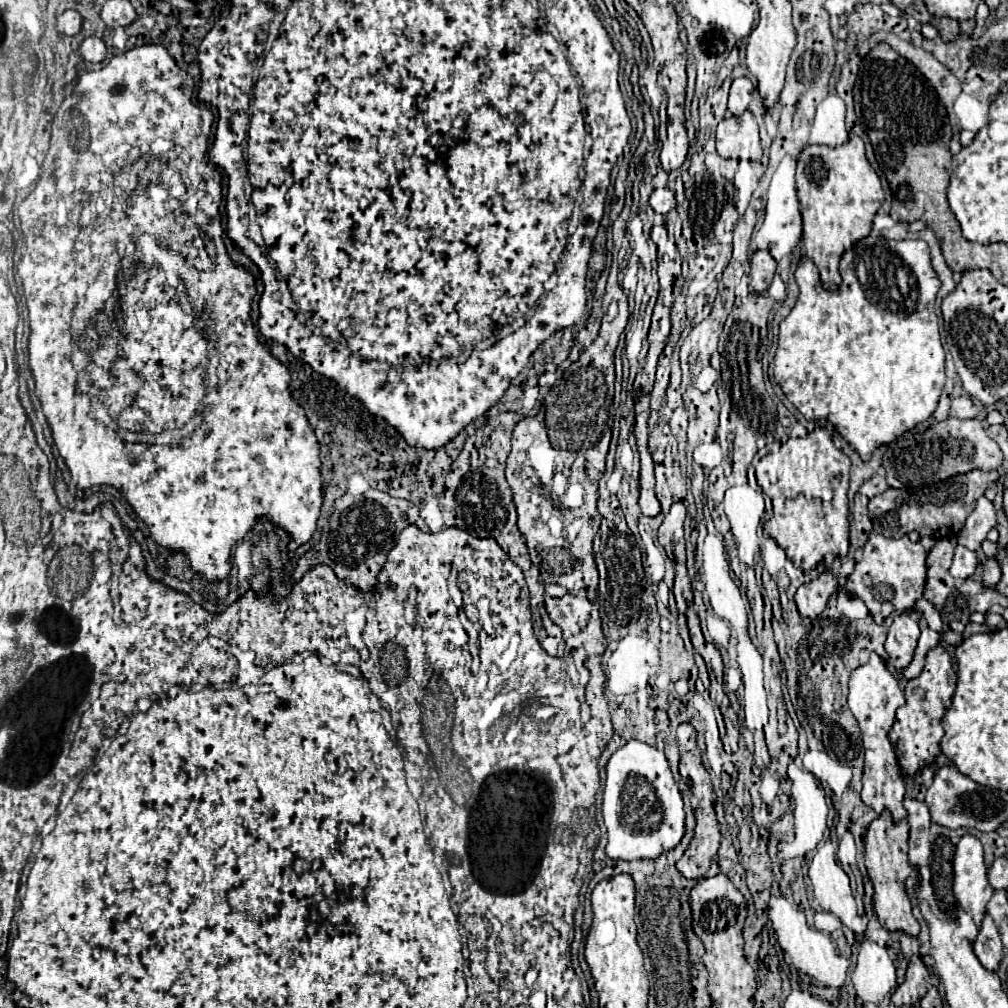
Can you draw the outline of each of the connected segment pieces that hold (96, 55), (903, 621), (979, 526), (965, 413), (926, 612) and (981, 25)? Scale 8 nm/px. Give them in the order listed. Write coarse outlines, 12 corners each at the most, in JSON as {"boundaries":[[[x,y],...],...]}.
{"boundaries":[[[87,37],[79,48],[86,62],[105,59],[105,43],[99,37]],[[897,615],[885,651],[897,671],[911,663],[917,641],[917,621]],[[979,497],[957,541],[979,551],[995,527],[991,501]],[[967,393],[953,399],[951,415],[977,417],[981,405]],[[925,597],[915,607],[927,619],[929,629],[941,631],[939,611]],[[985,3],[979,5],[975,21],[977,21],[973,37],[979,39],[985,21],[989,17],[989,9]]]}

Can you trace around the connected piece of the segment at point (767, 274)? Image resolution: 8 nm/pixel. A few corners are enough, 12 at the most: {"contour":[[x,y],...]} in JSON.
{"contour":[[755,251],[749,273],[751,293],[767,291],[775,261]]}

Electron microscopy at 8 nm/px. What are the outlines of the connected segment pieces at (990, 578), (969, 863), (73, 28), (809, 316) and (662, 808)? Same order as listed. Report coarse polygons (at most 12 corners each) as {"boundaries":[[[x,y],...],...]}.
{"boundaries":[[[987,559],[983,587],[995,589],[1001,569],[995,559]],[[965,835],[953,855],[953,893],[978,928],[995,889],[983,847]],[[65,11],[57,17],[57,31],[77,35],[81,31],[81,15]],[[923,239],[801,259],[775,381],[863,461],[945,383]],[[629,739],[607,765],[611,859],[653,859],[685,833],[663,751]]]}

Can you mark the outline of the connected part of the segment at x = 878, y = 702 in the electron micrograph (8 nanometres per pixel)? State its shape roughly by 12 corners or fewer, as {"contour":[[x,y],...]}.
{"contour":[[877,653],[853,669],[849,709],[865,749],[861,799],[903,819],[905,783],[887,733],[905,703]]}

